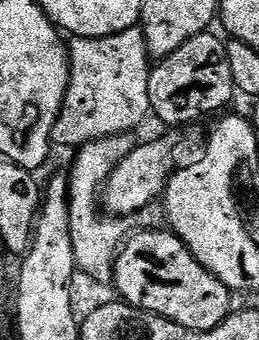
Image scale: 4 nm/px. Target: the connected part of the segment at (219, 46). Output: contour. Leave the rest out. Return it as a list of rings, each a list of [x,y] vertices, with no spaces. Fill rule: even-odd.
[[[205,32],[186,40],[178,52],[170,56],[159,59],[151,67],[149,76],[149,104],[151,113],[160,122],[165,122],[168,128],[184,128],[187,122],[196,122],[199,118],[204,118],[207,114],[212,114],[215,110],[220,110],[228,101],[232,94],[237,93],[234,84],[234,76],[230,76],[230,60],[228,59],[228,48],[225,39],[215,38],[212,32]]]

